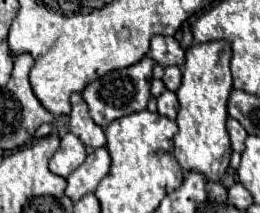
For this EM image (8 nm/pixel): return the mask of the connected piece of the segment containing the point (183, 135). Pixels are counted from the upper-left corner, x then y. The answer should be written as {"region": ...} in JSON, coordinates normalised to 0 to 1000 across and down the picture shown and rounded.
{"region":[[[800,197],[800,207],[746,207],[715,235],[715,291],[700,310],[700,498],[685,507],[685,629],[669,638],[669,732],[685,770],[715,808],[762,808],[808,854],[854,845],[877,770],[885,770],[885,648],[869,620],[869,488],[892,423],[892,357],[885,357],[885,207],[877,197]]]}

